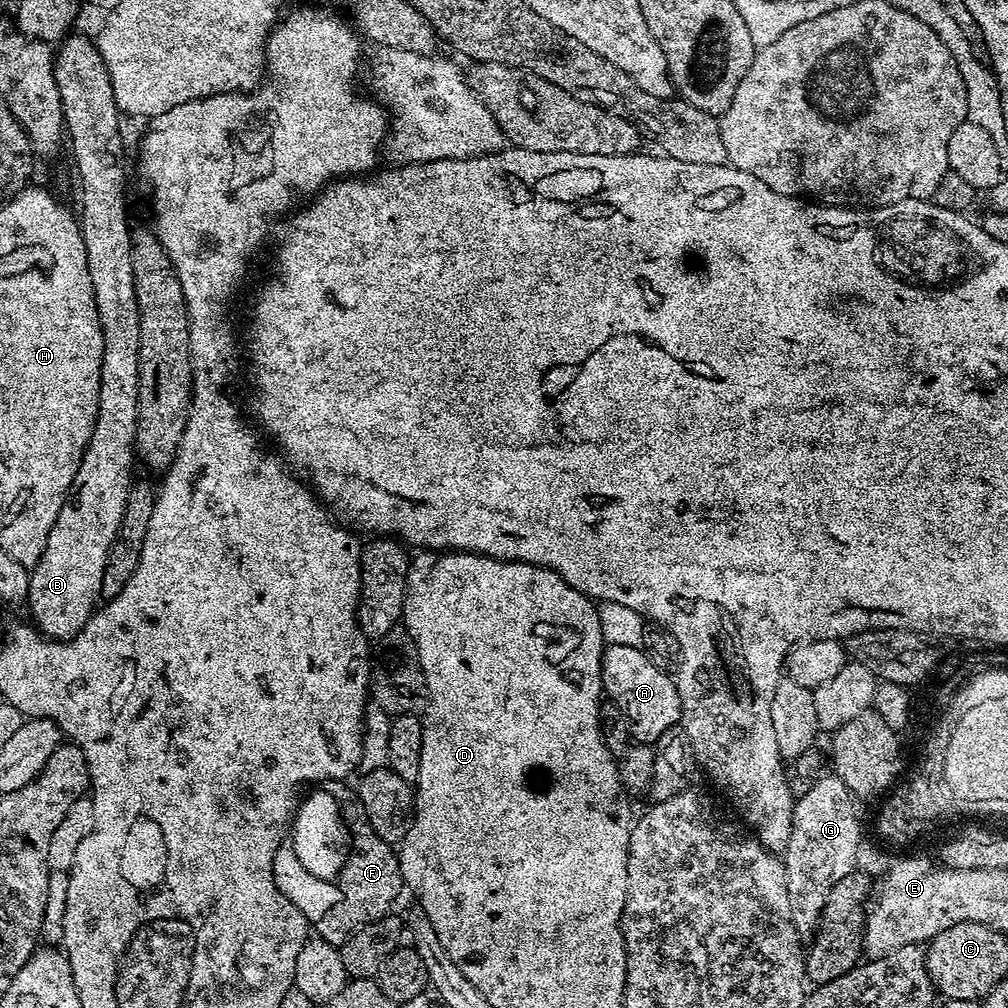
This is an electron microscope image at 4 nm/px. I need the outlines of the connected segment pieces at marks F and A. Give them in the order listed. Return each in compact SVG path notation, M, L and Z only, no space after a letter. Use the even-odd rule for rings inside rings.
M329 780L326 789L340 804L340 813L350 833L351 852L341 869L338 885L341 890L343 904L338 908L340 920L327 918L318 924L319 939L328 944L342 945L356 931L358 926L373 924L376 920L389 915L393 911L392 903L400 896L400 888L405 887L404 879L400 877L400 857L393 845L385 842L370 826L366 818L366 810L362 806L359 795L348 789L347 783Z
M607 645L600 673L607 699L609 696L628 719L628 732L635 743L655 745L664 737L666 730L680 724L680 699L675 679L669 673L658 670L643 647Z

